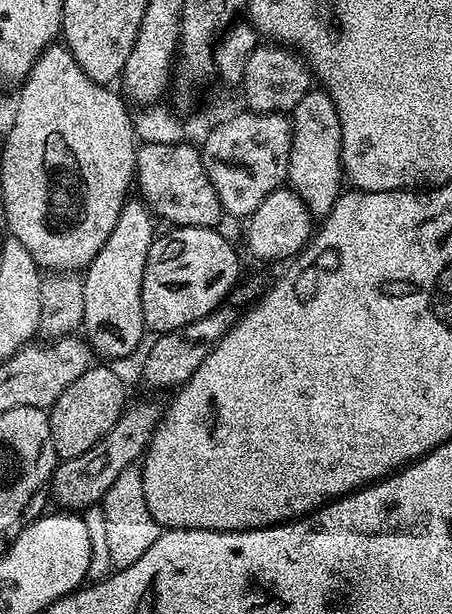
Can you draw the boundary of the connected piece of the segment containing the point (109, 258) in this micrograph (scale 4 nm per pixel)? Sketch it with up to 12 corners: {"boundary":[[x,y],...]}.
{"boundary":[[125,200],[83,270],[83,336],[128,357],[146,334],[151,209]]}

